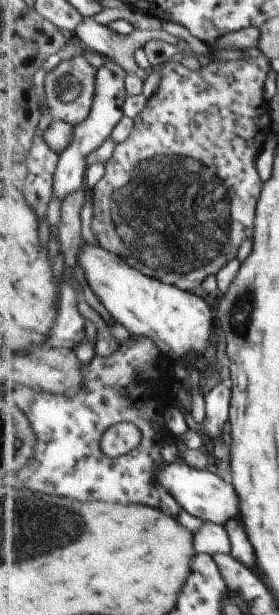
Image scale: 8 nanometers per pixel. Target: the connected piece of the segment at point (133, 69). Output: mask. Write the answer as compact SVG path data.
M85 17L80 23L76 32L72 37L86 49L92 49L96 53L100 53L106 58L110 58L118 63L123 69L126 69L128 75L135 75L142 81L152 77L153 70L142 69L136 59L134 53L138 49L146 45L150 40L161 40L168 44L175 44L177 40L172 35L168 35L166 31L155 29L151 31L140 30L135 28L128 35L122 33L114 33L102 25L96 17Z

